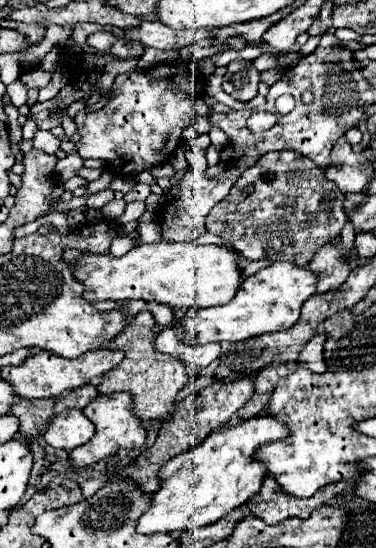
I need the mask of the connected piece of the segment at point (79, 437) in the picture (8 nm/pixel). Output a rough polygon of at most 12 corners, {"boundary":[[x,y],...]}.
{"boundary":[[79,409],[51,419],[43,437],[69,453],[85,445],[93,423]]}

